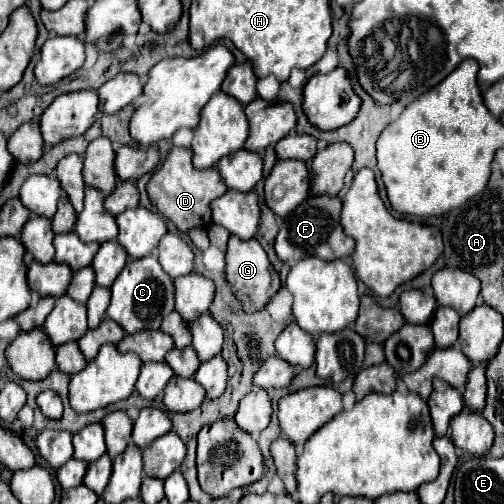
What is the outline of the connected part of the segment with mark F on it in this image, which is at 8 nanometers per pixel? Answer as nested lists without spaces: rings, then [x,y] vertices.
[[[313,196],[303,200],[293,212],[289,212],[279,228],[275,238],[275,252],[279,260],[287,264],[295,264],[307,256],[317,256],[321,260],[347,260],[355,248],[355,240],[351,240],[343,228],[339,228],[339,212],[343,202],[337,196]]]

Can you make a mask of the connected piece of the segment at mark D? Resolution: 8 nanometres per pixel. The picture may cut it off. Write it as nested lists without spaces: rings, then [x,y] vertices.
[[[177,146],[169,150],[161,168],[147,182],[147,194],[151,198],[151,204],[163,216],[167,216],[179,232],[187,232],[191,228],[209,228],[213,224],[209,204],[225,192],[227,188],[223,188],[223,180],[219,180],[219,172],[215,172],[215,168],[195,170],[195,166],[191,164],[191,150]]]

